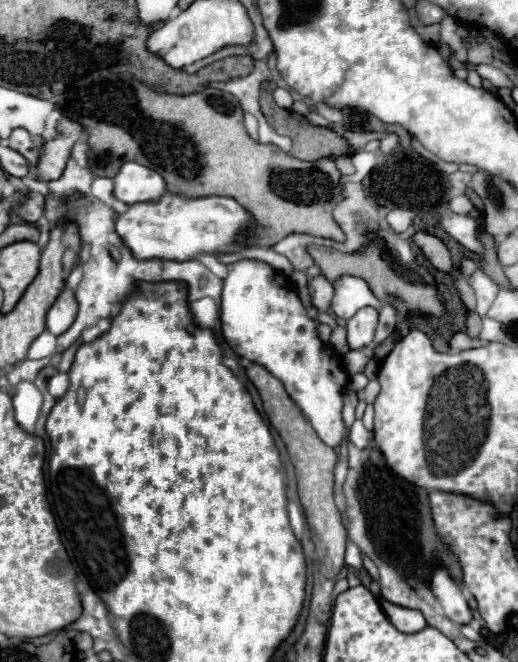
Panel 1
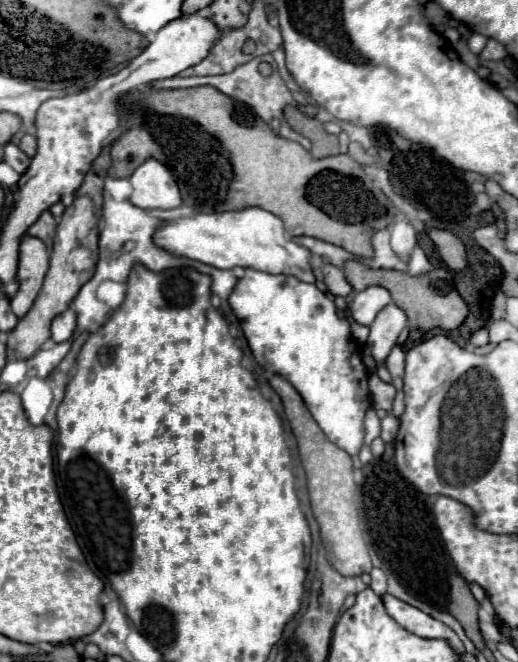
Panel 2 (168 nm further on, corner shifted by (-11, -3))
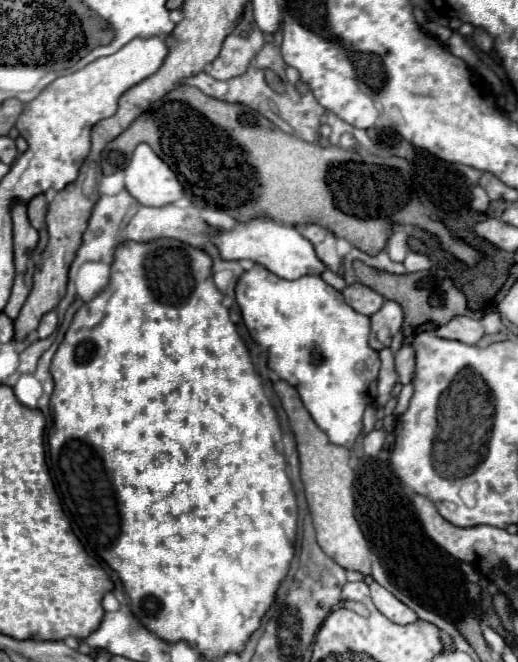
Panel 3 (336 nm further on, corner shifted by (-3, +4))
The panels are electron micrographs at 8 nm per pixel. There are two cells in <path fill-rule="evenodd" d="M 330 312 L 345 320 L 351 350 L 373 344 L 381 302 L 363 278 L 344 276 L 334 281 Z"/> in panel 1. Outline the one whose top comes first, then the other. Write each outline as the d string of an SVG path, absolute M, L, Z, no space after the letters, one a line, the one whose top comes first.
M344 276L334 281L334 296L332 298L330 312L337 319L349 320L365 306L381 309L381 302L368 287L363 278Z
M365 306L358 310L352 318L345 321L347 329L347 342L351 350L359 350L364 346L373 344L376 327L378 324L379 309Z

